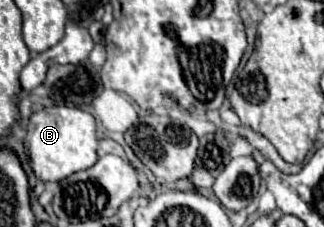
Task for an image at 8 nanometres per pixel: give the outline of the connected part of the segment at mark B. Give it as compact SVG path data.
M44 107L32 113L24 145L30 151L30 167L34 169L36 177L40 177L42 181L62 181L70 173L88 169L96 163L96 121L88 111L82 111L78 107Z

